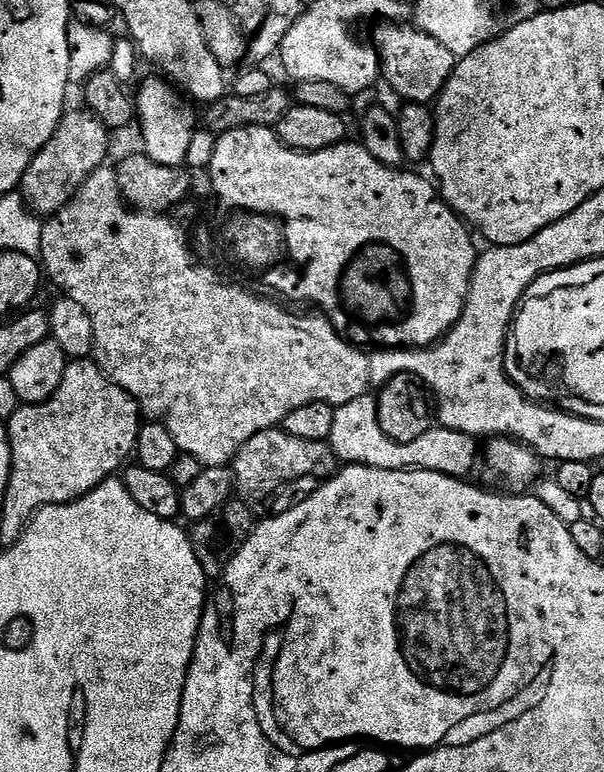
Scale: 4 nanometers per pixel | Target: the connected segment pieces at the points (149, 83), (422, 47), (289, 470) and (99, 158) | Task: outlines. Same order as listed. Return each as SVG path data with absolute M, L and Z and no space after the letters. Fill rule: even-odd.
M156 74L141 82L140 89L134 92L134 103L140 136L144 139L143 155L158 162L158 166L181 167L186 158L186 149L190 146L190 138L194 138L198 127L196 112L191 108L193 105L167 79Z
M380 22L375 28L376 33L370 40L380 60L383 83L388 83L401 96L401 101L431 105L452 77L458 57L450 54L438 38L430 38L430 34L411 23Z
M283 427L268 428L254 434L242 450L238 450L230 465L235 491L239 499L245 502L260 500L263 496L272 496L283 484L292 484L295 480L304 480L307 476L317 476L323 482L336 475L338 461L332 453L332 445L327 442L306 442L306 438L294 438L286 434Z
M87 110L80 112L65 111L58 122L50 142L30 162L20 179L19 191L24 203L41 218L54 216L62 206L66 206L82 182L94 170L105 167L108 156L108 136L110 130L94 113Z

